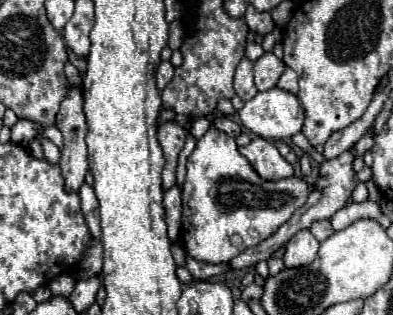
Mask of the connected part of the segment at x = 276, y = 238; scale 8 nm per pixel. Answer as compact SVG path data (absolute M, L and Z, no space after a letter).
M366 132L366 134L356 142L356 146L354 146L352 152L348 150L348 152L344 152L344 154L332 158L332 160L326 160L324 164L320 164L320 176L318 176L318 180L316 180L316 186L320 188L320 192L312 192L310 198L308 198L308 202L306 202L302 208L298 208L298 210L292 214L292 218L290 218L286 224L282 224L270 238L262 240L258 246L248 248L248 250L244 250L242 254L238 254L238 256L230 262L230 268L252 268L256 262L268 260L276 250L280 250L284 244L288 244L288 240L290 240L298 230L310 228L310 224L316 222L316 220L332 218L332 216L336 214L336 210L344 208L344 206L346 206L346 200L350 198L350 194L352 194L352 190L354 190L352 158L354 158L354 156L362 156L366 150L372 148L372 144L374 144L374 138L370 136L370 132Z

